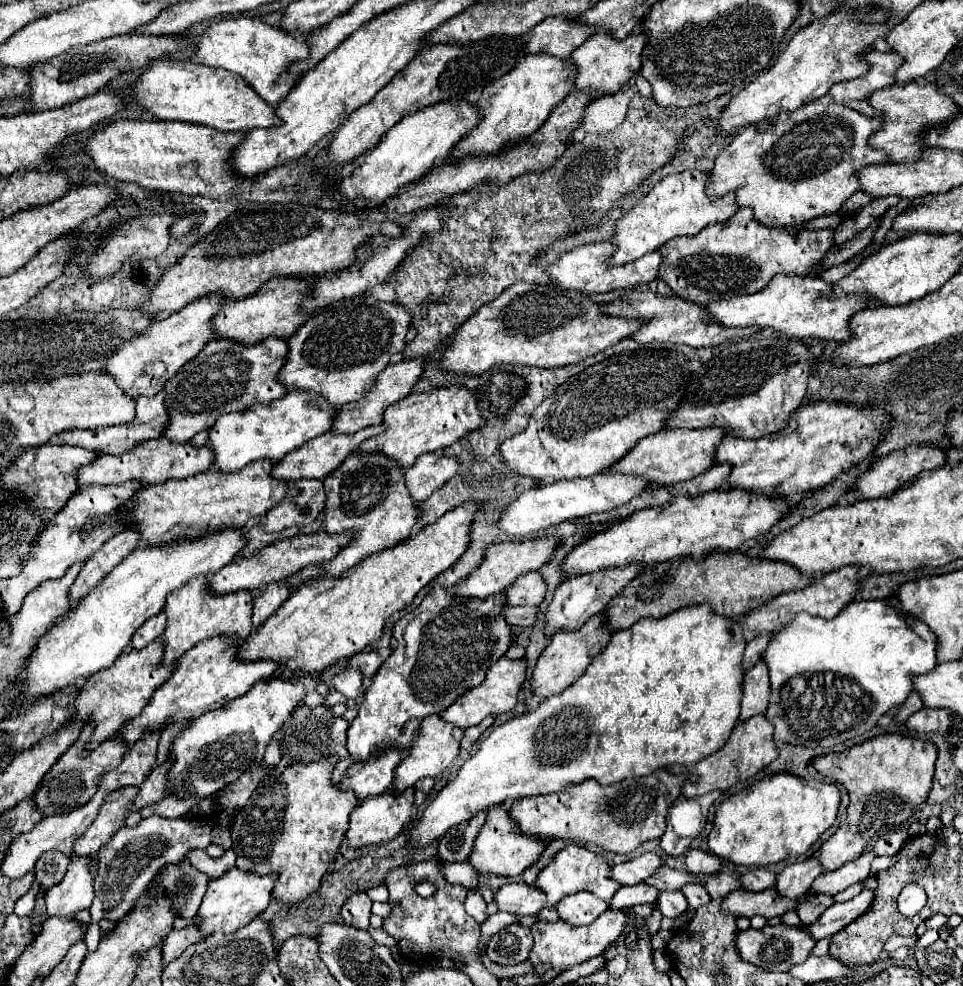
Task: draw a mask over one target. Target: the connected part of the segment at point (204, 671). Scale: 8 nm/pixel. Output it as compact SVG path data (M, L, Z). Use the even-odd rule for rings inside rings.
M213 636L209 640L203 640L189 652L185 652L185 656L181 656L181 660L177 662L177 668L173 670L171 678L165 680L153 692L153 696L151 696L149 704L143 708L143 712L139 716L131 718L129 722L125 722L125 726L121 726L119 732L115 732L115 736L121 738L123 742L133 744L145 732L159 730L161 726L165 728L165 724L171 726L171 724L179 724L185 720L193 720L205 712L217 710L217 708L225 706L229 700L247 692L257 680L271 678L277 672L277 664L269 662L269 660L239 662L237 650L239 648L229 638L225 640L225 636Z

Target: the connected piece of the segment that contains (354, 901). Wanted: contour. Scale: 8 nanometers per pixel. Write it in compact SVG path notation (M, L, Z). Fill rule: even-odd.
M355 894L351 896L345 906L341 908L341 916L343 916L343 924L347 926L353 926L357 930L369 930L371 922L371 900L367 894Z

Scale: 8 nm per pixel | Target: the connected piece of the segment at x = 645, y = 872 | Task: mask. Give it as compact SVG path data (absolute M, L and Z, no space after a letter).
M653 852L643 854L639 858L633 858L629 862L621 862L611 866L611 876L615 882L623 884L623 886L633 886L643 882L645 878L649 878L661 864L661 858Z

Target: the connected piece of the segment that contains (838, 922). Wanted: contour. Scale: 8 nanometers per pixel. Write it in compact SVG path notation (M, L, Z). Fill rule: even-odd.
M861 890L855 898L847 902L835 902L829 906L813 924L803 926L809 934L813 934L813 940L829 938L837 934L841 928L851 924L857 916L861 916L873 902L873 892L871 890Z

